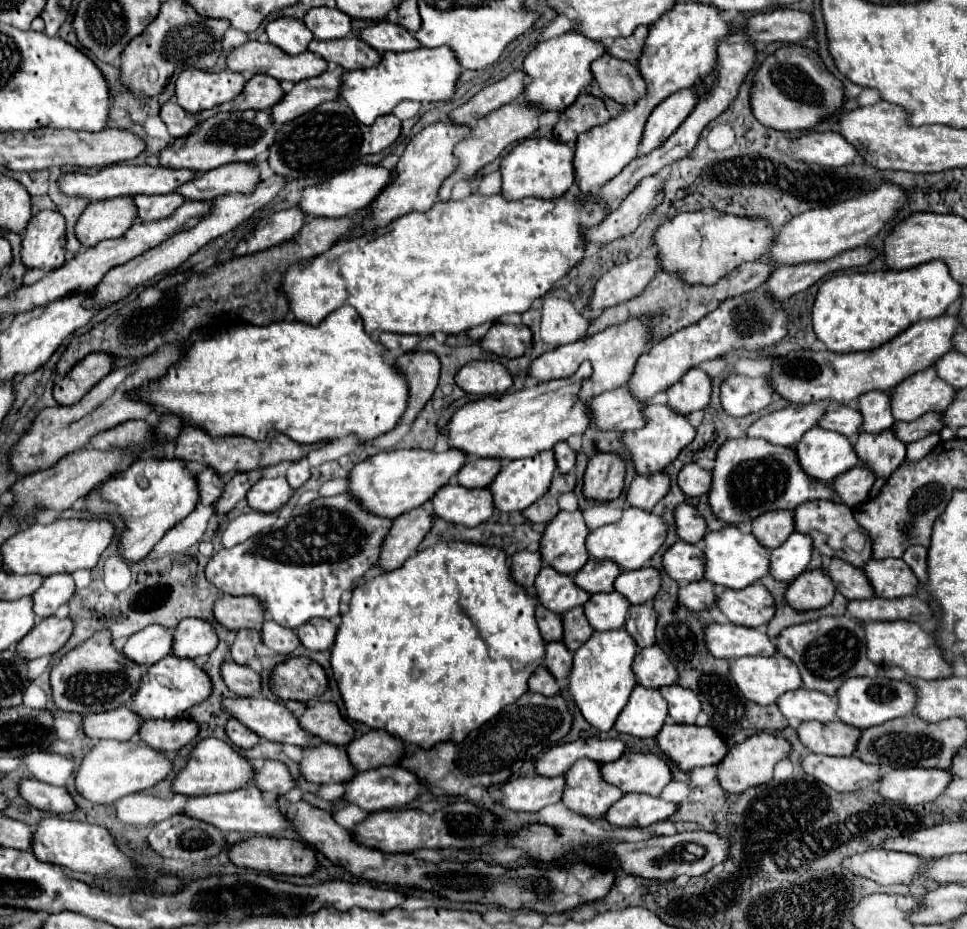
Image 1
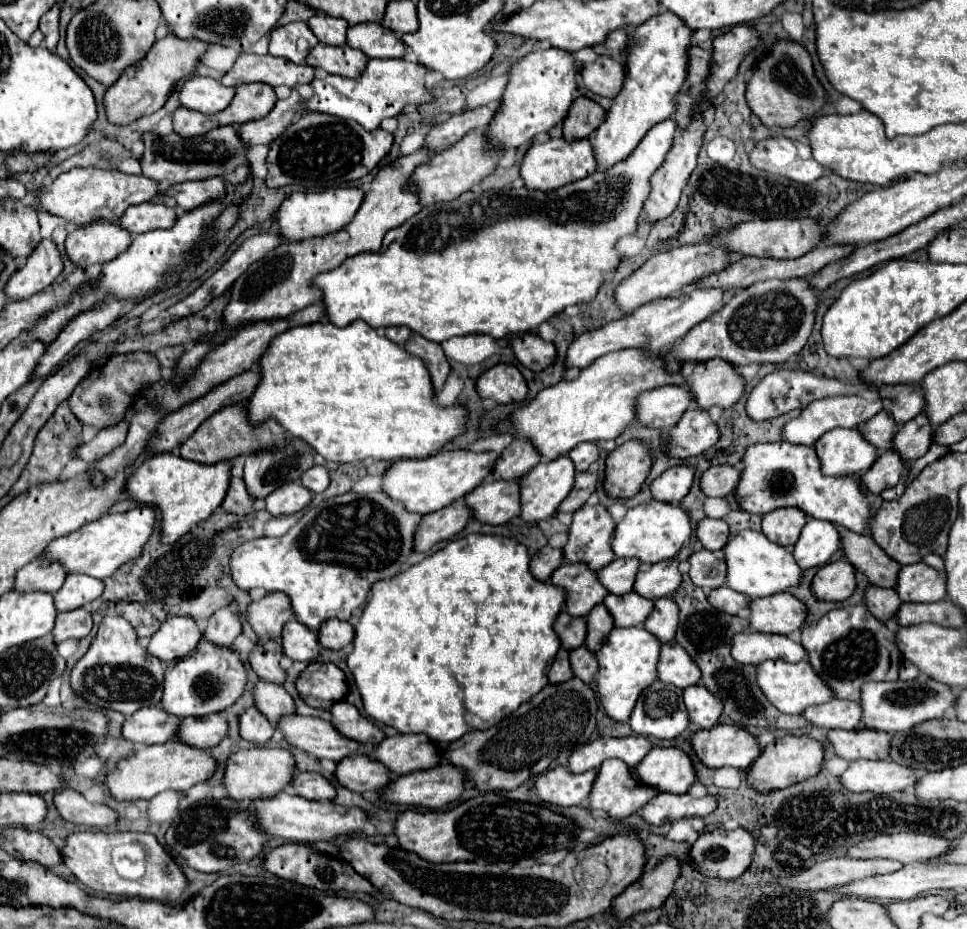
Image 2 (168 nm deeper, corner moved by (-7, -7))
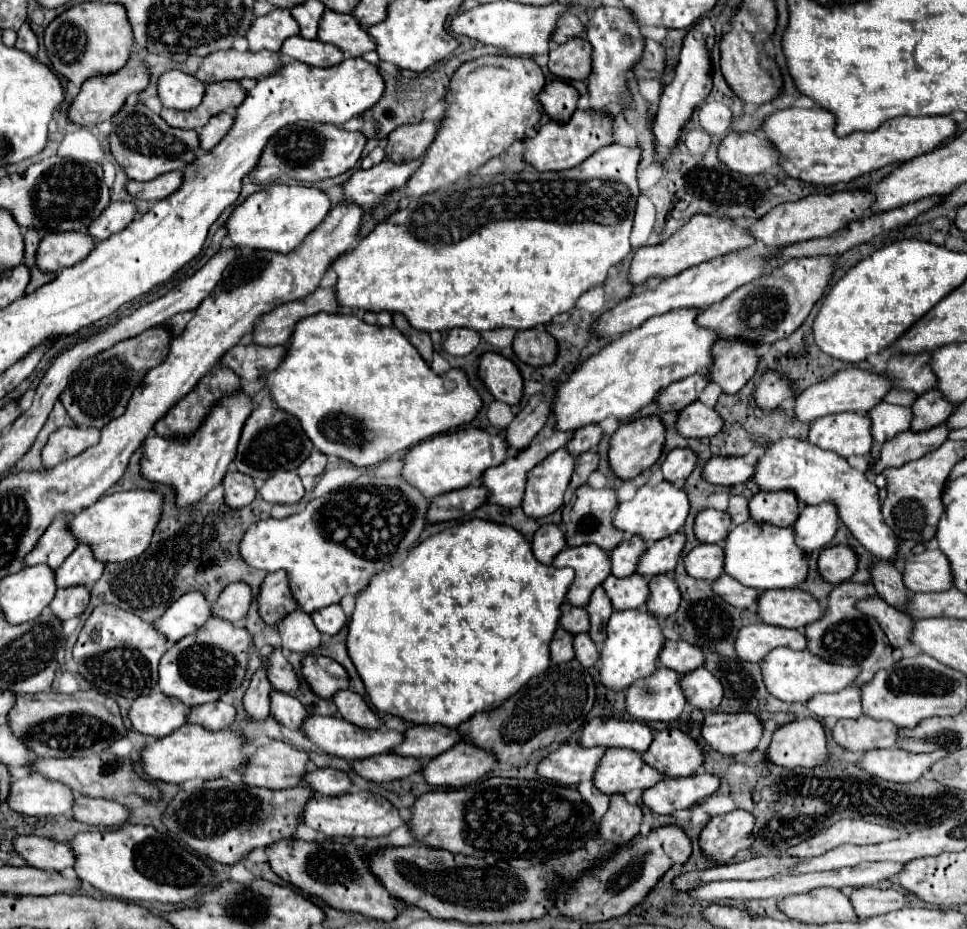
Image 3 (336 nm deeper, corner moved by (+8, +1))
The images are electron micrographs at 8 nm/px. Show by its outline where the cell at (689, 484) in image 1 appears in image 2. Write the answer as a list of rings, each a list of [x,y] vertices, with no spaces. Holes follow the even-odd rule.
[[[718,465],[704,471],[700,479],[700,487],[708,497],[726,497],[732,495],[740,483],[740,469],[734,465]]]

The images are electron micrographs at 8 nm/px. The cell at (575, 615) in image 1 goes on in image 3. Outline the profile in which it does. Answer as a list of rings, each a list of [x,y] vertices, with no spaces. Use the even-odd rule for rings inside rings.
[[[597,587],[589,599],[589,603],[585,605],[585,609],[589,611],[589,637],[601,647],[603,641],[605,641],[605,625],[613,613],[613,607],[611,607],[611,601],[609,597],[605,595],[603,587]]]

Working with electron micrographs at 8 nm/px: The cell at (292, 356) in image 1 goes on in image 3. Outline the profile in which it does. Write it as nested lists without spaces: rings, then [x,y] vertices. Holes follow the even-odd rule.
[[[317,313],[297,321],[279,367],[261,377],[275,407],[297,415],[313,445],[325,453],[351,461],[357,467],[373,467],[387,457],[415,447],[459,425],[471,423],[481,409],[477,391],[459,369],[439,377],[421,359],[417,349],[395,327],[379,327],[361,321],[357,315]]]

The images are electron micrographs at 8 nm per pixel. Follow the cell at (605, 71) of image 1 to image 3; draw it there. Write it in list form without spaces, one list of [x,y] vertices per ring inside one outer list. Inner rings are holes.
[[[585,37],[569,39],[549,51],[549,71],[565,81],[587,81],[591,71],[593,47]]]

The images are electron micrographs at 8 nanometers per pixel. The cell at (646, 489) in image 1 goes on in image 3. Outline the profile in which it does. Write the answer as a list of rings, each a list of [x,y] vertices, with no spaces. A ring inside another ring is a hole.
[[[673,449],[661,465],[665,481],[669,483],[685,481],[695,469],[695,463],[697,463],[697,455],[691,449]]]

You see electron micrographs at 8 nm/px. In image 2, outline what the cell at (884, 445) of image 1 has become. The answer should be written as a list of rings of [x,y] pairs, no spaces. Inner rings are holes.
[[[918,415],[916,419],[904,423],[894,437],[894,449],[906,459],[914,461],[922,457],[934,439],[934,429],[926,415]]]

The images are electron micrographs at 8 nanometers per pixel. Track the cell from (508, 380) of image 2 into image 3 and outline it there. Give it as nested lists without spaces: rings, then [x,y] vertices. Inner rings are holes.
[[[483,353],[479,365],[479,379],[489,393],[507,405],[517,405],[523,393],[523,377],[513,361],[499,353]]]

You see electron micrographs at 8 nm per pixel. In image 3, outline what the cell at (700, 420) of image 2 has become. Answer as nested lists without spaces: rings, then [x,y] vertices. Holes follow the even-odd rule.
[[[701,401],[689,403],[677,415],[677,433],[685,439],[703,439],[721,431],[723,421],[715,409],[705,407]]]

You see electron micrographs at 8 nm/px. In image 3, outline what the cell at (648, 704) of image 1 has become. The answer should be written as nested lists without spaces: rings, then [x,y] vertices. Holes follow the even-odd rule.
[[[657,667],[649,679],[637,679],[625,691],[625,707],[635,721],[677,721],[685,707],[685,695],[679,687],[679,673]]]

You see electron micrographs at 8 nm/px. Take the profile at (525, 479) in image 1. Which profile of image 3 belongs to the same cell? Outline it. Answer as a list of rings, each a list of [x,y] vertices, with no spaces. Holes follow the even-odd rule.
[[[557,449],[537,467],[533,467],[533,471],[527,475],[525,495],[521,503],[525,515],[539,519],[551,515],[557,507],[561,507],[571,473],[573,457],[565,449]]]

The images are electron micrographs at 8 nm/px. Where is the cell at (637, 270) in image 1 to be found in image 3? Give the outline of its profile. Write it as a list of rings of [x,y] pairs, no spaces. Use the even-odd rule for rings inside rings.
[[[695,215],[687,225],[683,225],[677,233],[673,233],[673,237],[669,237],[667,241],[663,241],[659,245],[645,245],[645,247],[637,249],[637,253],[633,255],[633,261],[629,265],[629,283],[639,287],[649,277],[659,277],[659,279],[673,277],[689,267],[701,265],[715,257],[729,255],[733,251],[741,251],[753,243],[755,243],[755,239],[747,233],[747,229],[737,229],[727,219]]]

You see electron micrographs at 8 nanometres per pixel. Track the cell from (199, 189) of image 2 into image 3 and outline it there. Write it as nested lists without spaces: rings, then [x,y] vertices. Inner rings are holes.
[[[169,171],[169,175],[159,175],[157,179],[153,179],[149,183],[129,181],[127,183],[127,191],[135,199],[161,201],[161,199],[169,197],[173,191],[177,191],[177,187],[181,185],[181,179],[183,179],[183,173],[181,171]]]

